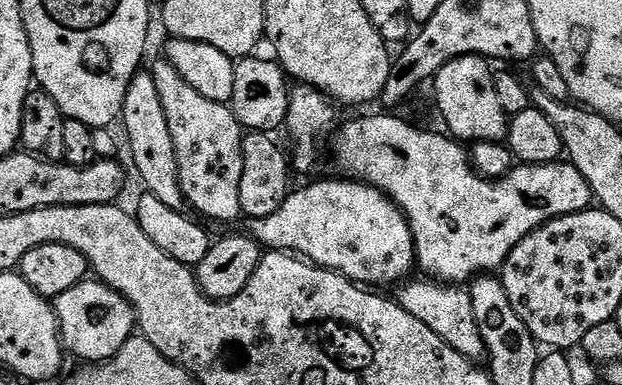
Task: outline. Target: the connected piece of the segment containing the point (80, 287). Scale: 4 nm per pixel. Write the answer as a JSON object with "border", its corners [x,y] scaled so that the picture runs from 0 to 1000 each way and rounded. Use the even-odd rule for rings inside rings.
{"border":[[[153,719],[106,751],[87,779],[90,831],[96,847],[96,886],[111,925],[124,922],[137,945],[159,948],[180,932],[220,857],[219,816],[212,790],[183,751]]]}

